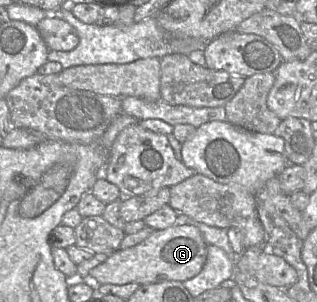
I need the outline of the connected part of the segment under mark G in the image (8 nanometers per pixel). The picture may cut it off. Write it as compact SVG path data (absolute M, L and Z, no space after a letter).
M190 224L173 225L163 230L154 230L141 243L108 255L107 259L89 272L88 280L101 284L153 284L162 281L184 282L200 273L206 261L206 248L200 230Z

